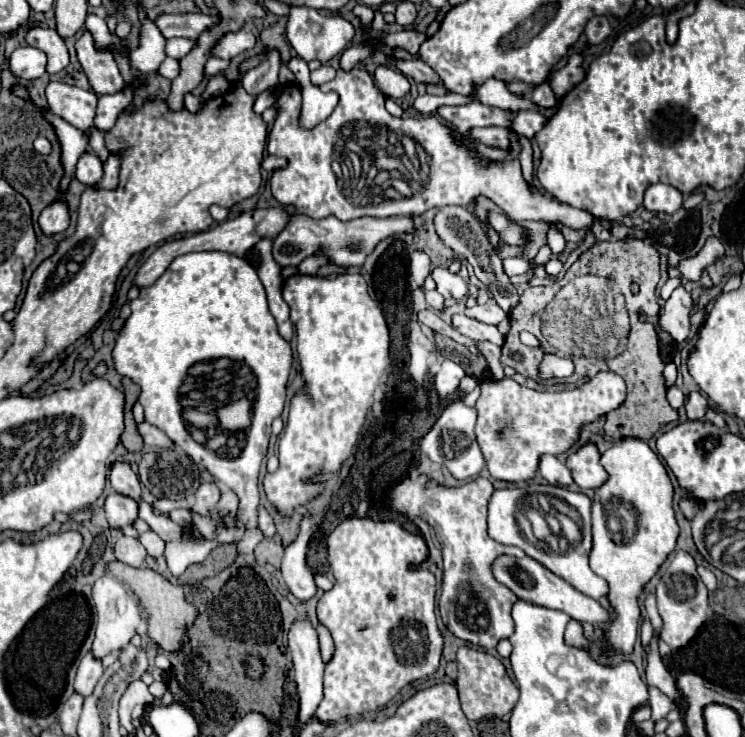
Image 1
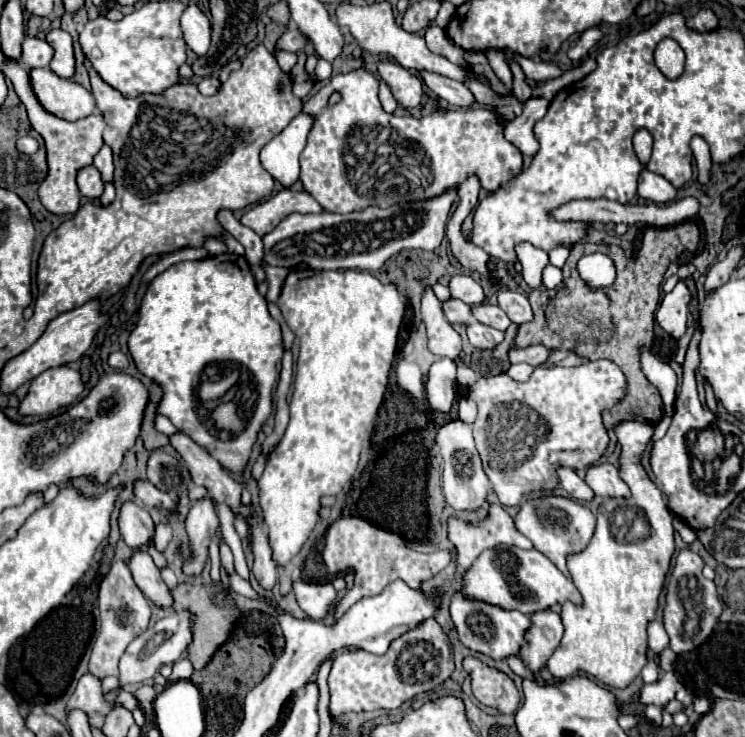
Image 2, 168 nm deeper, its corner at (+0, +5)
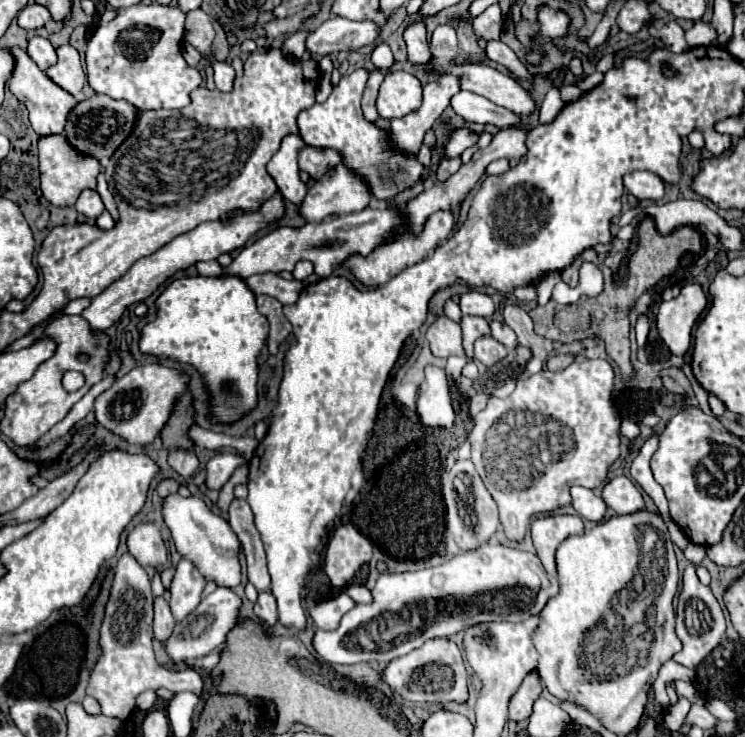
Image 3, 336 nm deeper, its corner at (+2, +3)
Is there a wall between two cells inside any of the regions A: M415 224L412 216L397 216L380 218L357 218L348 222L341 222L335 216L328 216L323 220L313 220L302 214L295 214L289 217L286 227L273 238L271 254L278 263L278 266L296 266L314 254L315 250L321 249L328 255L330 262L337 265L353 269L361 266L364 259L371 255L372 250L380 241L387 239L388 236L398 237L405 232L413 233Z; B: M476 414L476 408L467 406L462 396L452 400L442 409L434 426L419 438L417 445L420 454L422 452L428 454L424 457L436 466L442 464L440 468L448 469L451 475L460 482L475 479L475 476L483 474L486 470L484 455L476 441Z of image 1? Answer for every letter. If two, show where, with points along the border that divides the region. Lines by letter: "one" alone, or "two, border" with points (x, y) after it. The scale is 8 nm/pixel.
A: one
B: one

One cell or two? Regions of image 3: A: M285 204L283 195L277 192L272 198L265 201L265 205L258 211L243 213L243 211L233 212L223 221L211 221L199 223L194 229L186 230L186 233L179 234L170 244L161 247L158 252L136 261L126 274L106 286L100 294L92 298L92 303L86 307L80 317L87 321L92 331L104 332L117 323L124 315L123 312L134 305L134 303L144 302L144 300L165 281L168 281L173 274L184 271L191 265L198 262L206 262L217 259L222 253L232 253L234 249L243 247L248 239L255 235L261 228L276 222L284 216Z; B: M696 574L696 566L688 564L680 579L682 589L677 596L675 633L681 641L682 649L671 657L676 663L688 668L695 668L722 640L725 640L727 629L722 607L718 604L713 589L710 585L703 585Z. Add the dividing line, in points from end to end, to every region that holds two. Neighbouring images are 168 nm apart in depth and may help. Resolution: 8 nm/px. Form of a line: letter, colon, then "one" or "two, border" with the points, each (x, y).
A: one
B: one

